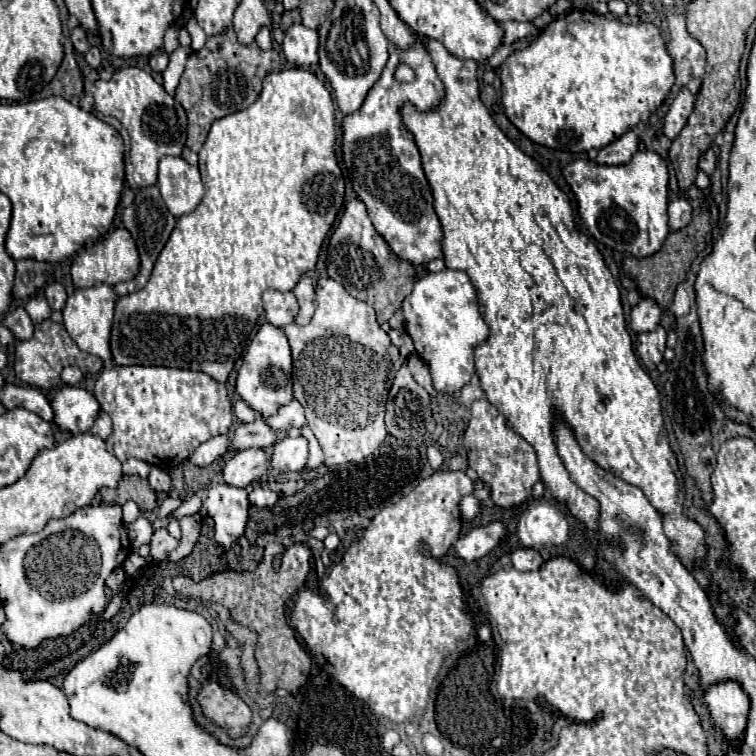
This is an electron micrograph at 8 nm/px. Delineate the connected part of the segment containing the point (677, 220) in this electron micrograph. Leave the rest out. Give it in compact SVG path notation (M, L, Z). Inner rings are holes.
M685 198L673 200L669 204L669 226L671 226L671 230L679 230L679 228L687 226L691 220L691 212L693 212L693 208L691 208L689 200L685 200Z

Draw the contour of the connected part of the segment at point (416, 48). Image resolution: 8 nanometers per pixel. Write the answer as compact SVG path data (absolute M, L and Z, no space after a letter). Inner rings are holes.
M421 42L413 44L409 50L399 50L395 46L389 46L389 50L389 62L381 80L369 90L363 106L343 120L343 162L353 190L365 202L377 232L387 240L399 258L419 266L429 264L435 258L443 258L443 232L433 210L433 196L421 168L419 150L411 132L403 126L399 110L403 102L413 102L423 112L433 108L443 98L443 84ZM399 64L415 68L413 82L403 84L395 80L393 74Z

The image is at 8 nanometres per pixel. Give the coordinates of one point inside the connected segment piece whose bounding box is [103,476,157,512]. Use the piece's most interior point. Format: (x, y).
(134, 488)

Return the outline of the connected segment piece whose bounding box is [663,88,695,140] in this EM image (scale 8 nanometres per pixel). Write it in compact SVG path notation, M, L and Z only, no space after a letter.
M681 88L681 92L677 94L675 102L671 104L669 112L663 118L663 134L667 138L673 140L683 130L689 114L693 110L693 104L695 104L695 96L687 88Z

